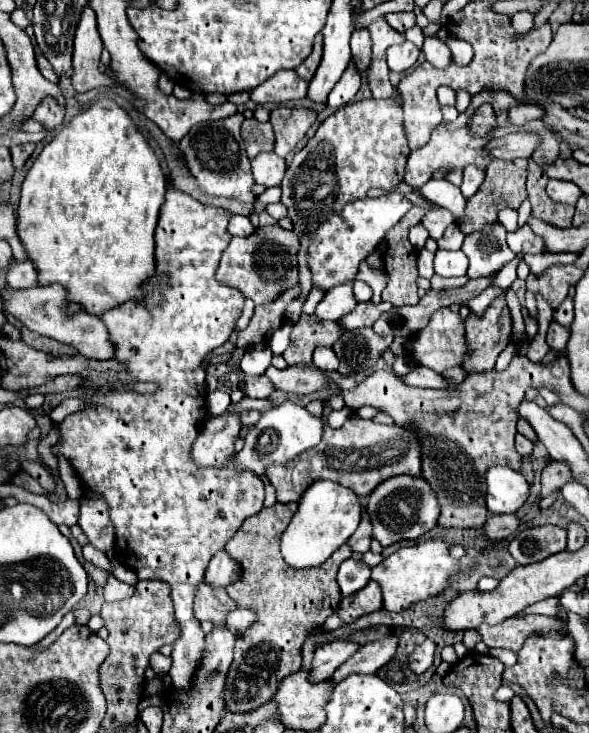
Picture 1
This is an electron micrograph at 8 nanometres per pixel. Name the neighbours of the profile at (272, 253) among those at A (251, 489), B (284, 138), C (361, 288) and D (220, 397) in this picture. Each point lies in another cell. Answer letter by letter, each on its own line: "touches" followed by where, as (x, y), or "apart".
A: touches (223, 281)
B: apart
C: apart
D: apart

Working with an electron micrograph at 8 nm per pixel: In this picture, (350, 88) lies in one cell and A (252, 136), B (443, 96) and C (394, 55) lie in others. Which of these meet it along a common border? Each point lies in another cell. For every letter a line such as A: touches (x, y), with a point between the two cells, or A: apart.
A: apart
B: apart
C: apart

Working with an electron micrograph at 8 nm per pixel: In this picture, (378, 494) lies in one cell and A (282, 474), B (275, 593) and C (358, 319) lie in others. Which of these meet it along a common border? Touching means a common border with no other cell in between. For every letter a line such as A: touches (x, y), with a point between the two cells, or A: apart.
A: touches (389, 478)
B: apart
C: apart

